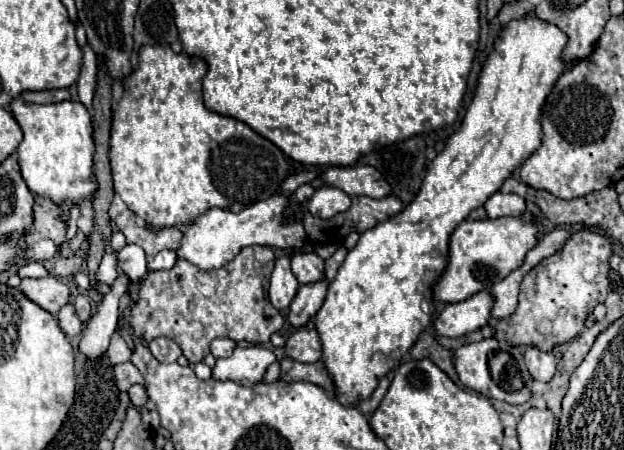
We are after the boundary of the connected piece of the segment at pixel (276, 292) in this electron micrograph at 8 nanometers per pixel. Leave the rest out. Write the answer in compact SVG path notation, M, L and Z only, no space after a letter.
M292 250L290 254L282 256L276 260L274 272L270 276L270 288L268 288L268 298L272 302L272 306L276 310L286 310L292 302L292 298L296 296L296 290L300 286L300 282L296 280L296 276L290 270L290 260L296 252Z

